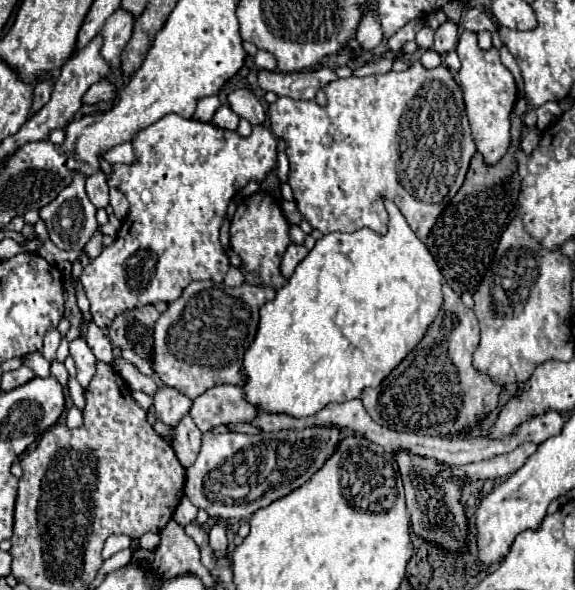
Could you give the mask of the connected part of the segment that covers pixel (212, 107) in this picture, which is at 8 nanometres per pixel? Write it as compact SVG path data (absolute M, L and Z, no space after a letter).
M216 95L204 97L204 99L200 99L200 103L198 103L198 109L196 109L196 113L194 113L194 119L202 121L202 123L210 123L212 117L214 117L214 113L216 113L220 107L222 107L222 103L220 103L220 99L218 99Z

